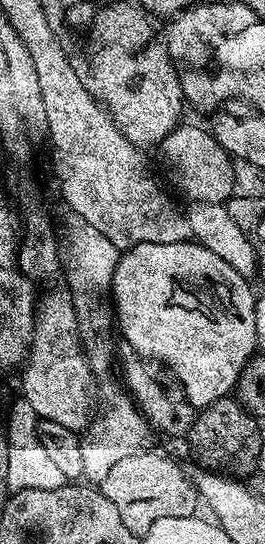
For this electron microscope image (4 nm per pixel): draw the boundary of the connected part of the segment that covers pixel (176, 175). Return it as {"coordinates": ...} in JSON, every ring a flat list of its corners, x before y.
{"coordinates":[[185,124,172,129,156,148,156,152,162,155,163,170,170,172,169,187,178,188,180,195,187,196,187,201,195,204,225,204,235,195,235,161,205,127]]}

